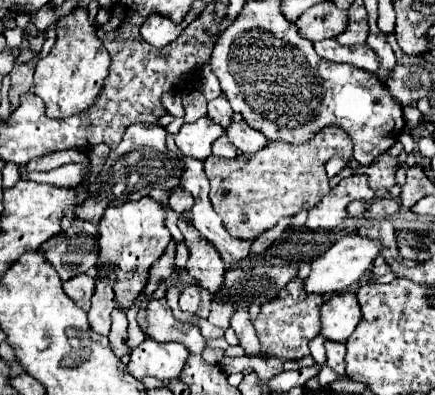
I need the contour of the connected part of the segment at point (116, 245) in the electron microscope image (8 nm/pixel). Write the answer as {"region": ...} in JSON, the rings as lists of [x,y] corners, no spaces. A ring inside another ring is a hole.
{"region":[[[146,196],[138,202],[110,206],[98,224],[98,232],[98,266],[116,266],[114,300],[120,310],[130,310],[134,300],[148,284],[148,272],[152,264],[164,254],[172,238],[164,226],[164,204]]]}

